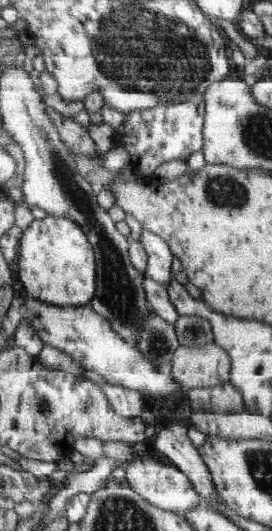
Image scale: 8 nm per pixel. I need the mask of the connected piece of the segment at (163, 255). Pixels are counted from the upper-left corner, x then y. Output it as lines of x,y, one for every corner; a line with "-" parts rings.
148,229
142,231
140,242
145,246
149,255
149,267
146,276
151,276
155,283
169,289
169,285
174,280
171,267
173,267
173,261
175,261
169,245
163,241
163,237

